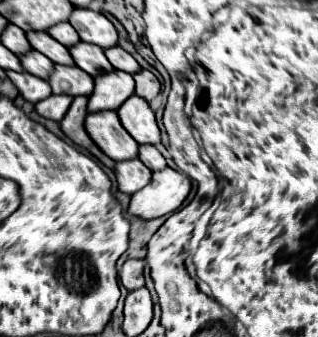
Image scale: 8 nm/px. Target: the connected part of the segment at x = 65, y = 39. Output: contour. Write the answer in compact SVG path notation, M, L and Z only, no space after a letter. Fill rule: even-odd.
M59 22L59 24L51 26L49 28L49 34L55 36L55 40L59 40L65 46L73 46L73 44L79 42L79 36L77 36L75 28L69 22Z

